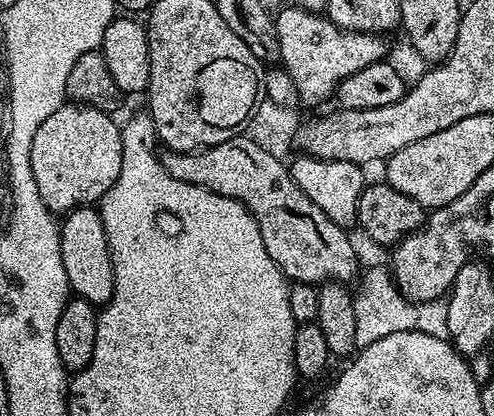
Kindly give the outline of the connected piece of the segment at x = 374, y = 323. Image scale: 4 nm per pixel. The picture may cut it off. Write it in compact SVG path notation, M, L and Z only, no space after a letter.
M389 269L370 270L363 273L362 287L354 294L354 312L356 316L356 340L358 346L376 344L384 336L394 332L420 332L428 336L446 338L448 335L448 308L446 302L409 302L395 284Z

